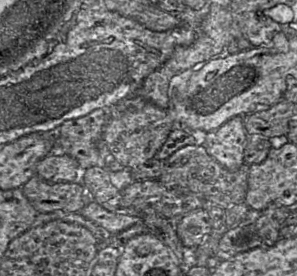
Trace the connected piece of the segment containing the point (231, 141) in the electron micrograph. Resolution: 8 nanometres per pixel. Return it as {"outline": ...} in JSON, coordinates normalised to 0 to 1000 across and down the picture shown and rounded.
{"outline":[[[795,420],[734,467],[677,489],[677,522],[744,601],[795,620],[822,594],[832,493],[818,420]]]}

